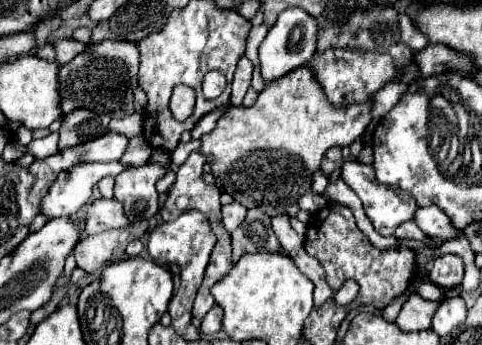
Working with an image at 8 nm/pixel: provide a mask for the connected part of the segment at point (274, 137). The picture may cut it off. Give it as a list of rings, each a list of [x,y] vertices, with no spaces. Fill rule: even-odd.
[[[299,68],[275,82],[267,82],[251,108],[229,106],[217,120],[215,130],[201,136],[201,152],[213,158],[211,174],[221,180],[223,192],[231,194],[235,202],[241,202],[245,208],[261,208],[269,218],[287,216],[287,208],[297,204],[297,200],[311,190],[313,174],[321,168],[325,152],[331,146],[349,146],[353,140],[361,138],[369,122],[371,102],[335,110],[327,98],[323,98],[323,90],[319,90],[319,84],[311,78],[311,72]]]

